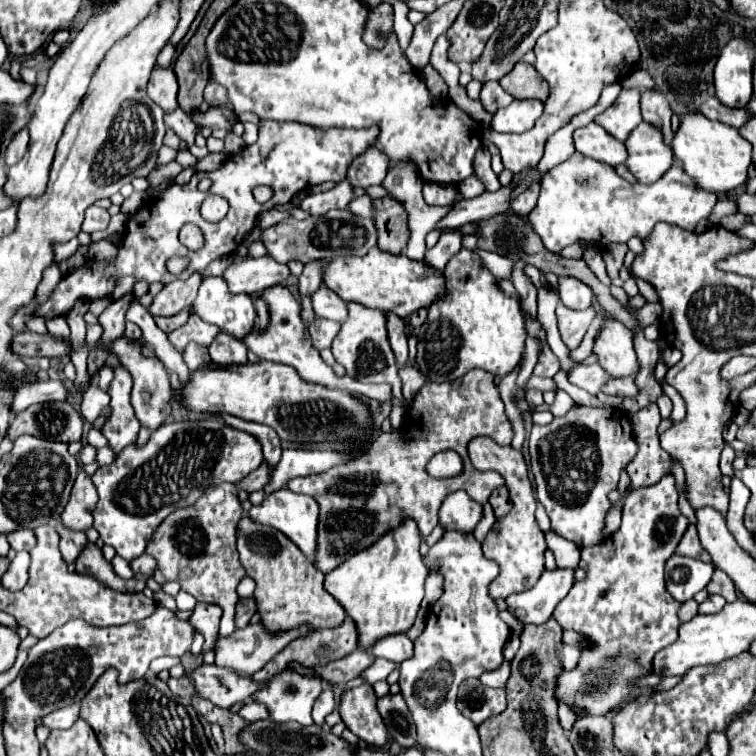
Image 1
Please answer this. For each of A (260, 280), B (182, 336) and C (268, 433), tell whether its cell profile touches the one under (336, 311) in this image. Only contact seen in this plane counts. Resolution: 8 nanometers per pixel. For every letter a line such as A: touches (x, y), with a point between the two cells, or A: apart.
A: apart
B: apart
C: apart

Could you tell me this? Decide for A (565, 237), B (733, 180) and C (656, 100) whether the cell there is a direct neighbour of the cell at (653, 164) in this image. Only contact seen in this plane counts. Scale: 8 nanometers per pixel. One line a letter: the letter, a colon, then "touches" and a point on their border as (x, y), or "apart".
A: touches (659, 179)
B: touches (672, 153)
C: touches (659, 130)

